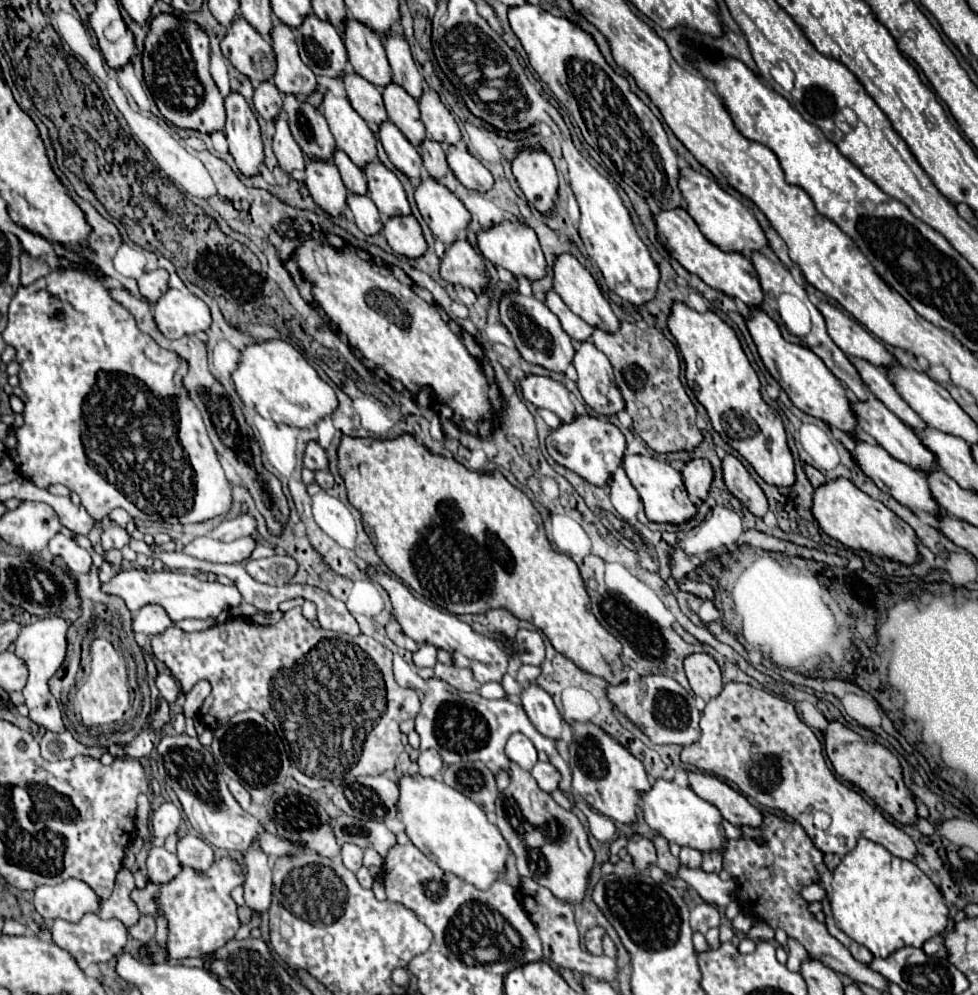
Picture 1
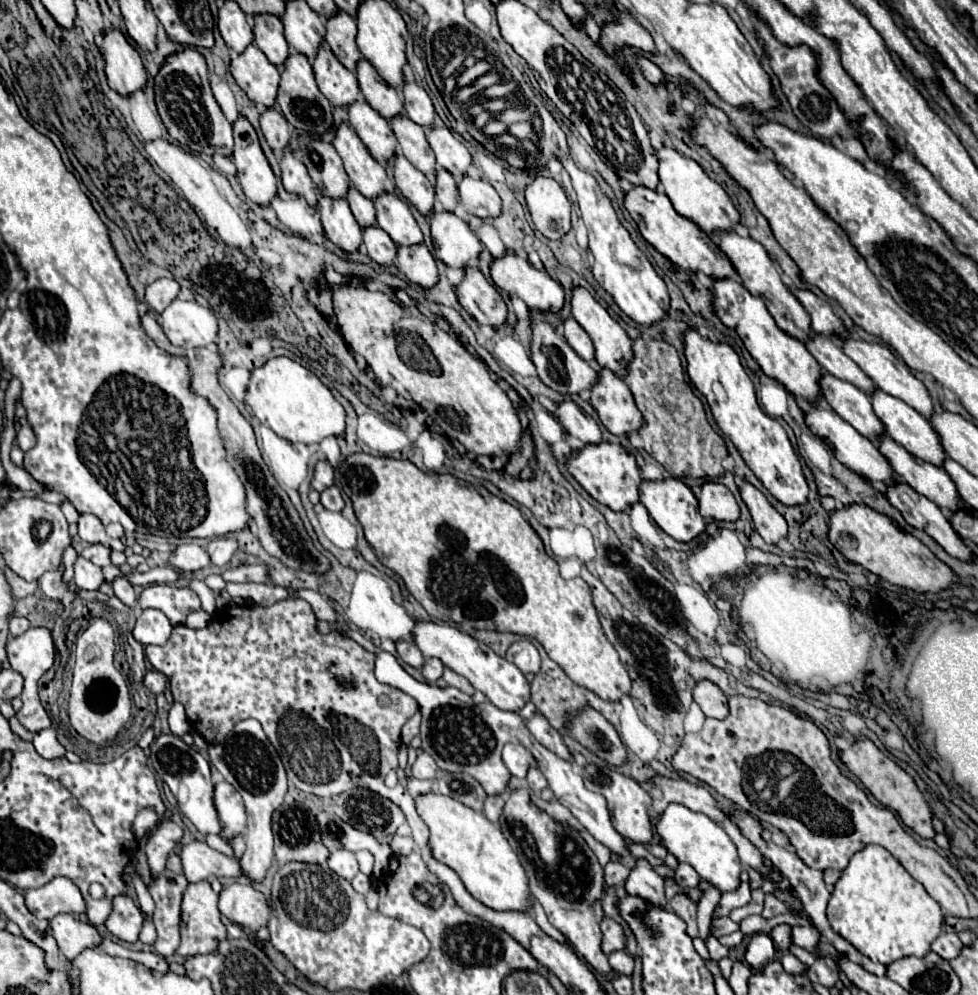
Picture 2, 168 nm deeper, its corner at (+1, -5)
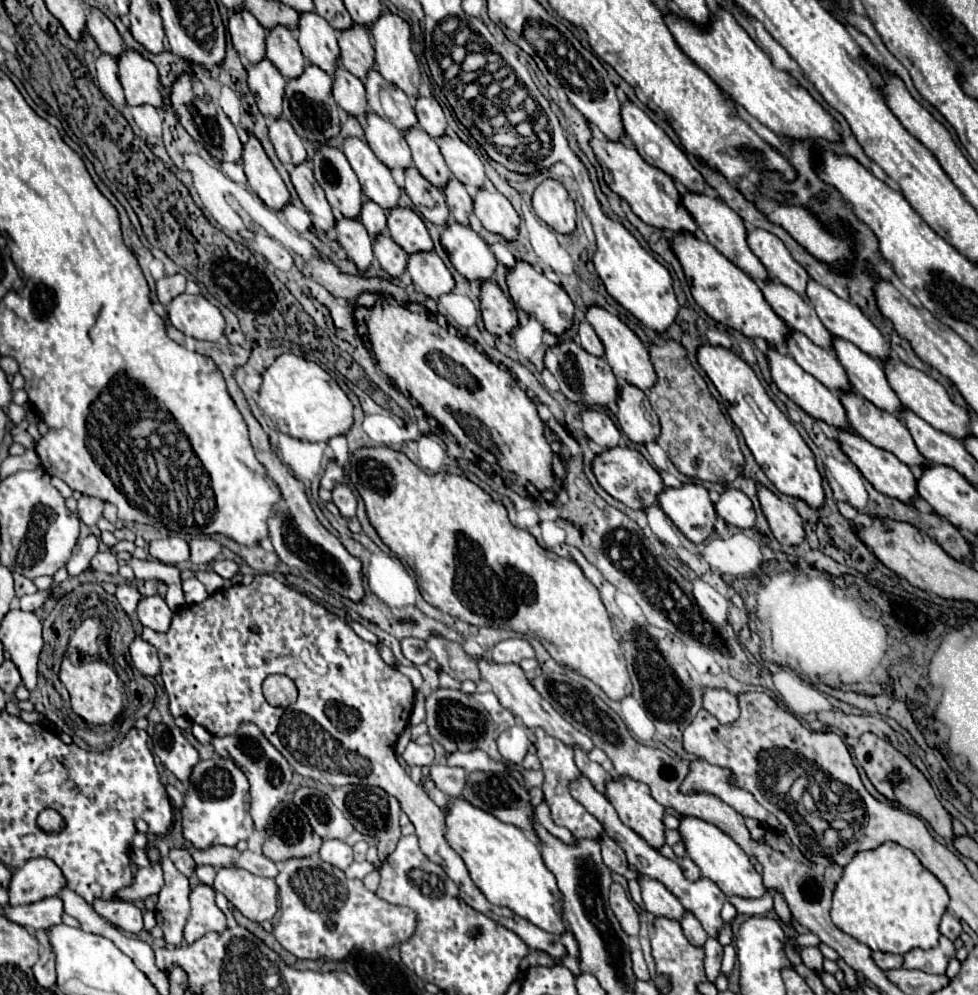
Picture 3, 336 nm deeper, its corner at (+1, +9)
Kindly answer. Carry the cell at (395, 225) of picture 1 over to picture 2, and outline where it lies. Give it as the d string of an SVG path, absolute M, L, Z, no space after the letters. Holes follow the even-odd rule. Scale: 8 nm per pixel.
M424 244L416 246L400 246L396 268L416 286L430 290L438 284L438 268Z

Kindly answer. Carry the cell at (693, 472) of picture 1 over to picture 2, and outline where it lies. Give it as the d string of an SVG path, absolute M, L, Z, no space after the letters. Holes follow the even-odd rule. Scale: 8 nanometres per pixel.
M706 482L698 498L700 514L704 518L720 522L736 522L740 518L740 506L732 492L720 482Z

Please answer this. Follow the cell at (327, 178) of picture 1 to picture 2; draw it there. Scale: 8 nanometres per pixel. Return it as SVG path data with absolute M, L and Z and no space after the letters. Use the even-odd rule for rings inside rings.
M320 198L318 212L322 216L322 226L326 236L344 252L358 252L362 244L362 228L354 222L350 206L346 200Z

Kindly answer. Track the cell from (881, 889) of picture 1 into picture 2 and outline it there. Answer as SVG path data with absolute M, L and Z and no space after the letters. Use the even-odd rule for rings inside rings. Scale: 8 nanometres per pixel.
M866 846L862 852L854 854L848 868L842 872L834 886L832 898L828 902L828 922L836 934L848 940L856 950L868 956L872 962L892 964L906 956L924 958L930 952L930 944L942 932L942 910L934 898L928 896L924 886L914 880L904 866L882 846Z

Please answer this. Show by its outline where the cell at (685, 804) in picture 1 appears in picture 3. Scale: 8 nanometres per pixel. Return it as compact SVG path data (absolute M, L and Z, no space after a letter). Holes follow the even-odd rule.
M682 816L678 832L680 832L680 838L686 846L686 854L696 862L696 866L702 870L702 874L706 878L714 880L714 884L718 884L718 888L722 888L722 892L726 896L738 894L738 896L746 896L746 898L758 898L766 892L760 874L750 864L750 858L718 826L714 826L708 820L696 818L696 816Z

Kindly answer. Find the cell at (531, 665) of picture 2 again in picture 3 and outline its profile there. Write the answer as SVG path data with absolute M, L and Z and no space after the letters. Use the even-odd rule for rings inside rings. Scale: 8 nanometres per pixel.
M508 638L498 642L492 648L492 660L498 664L518 664L524 658L532 658L534 656L534 648L530 646L528 640L524 638Z

